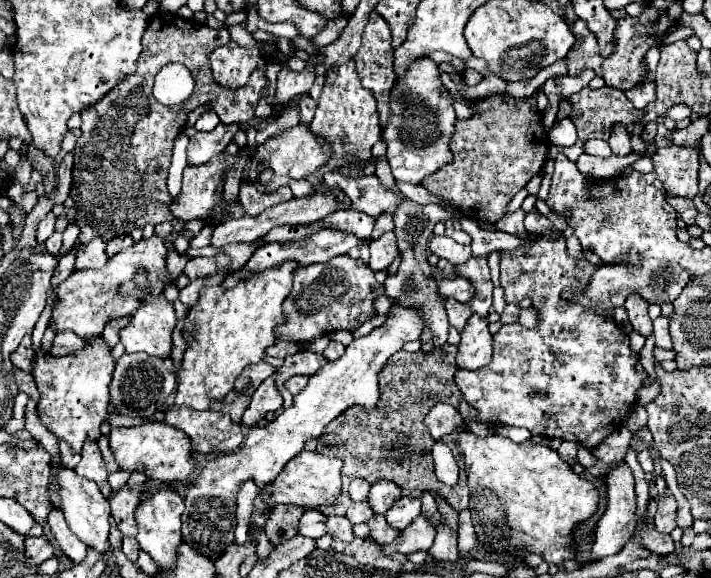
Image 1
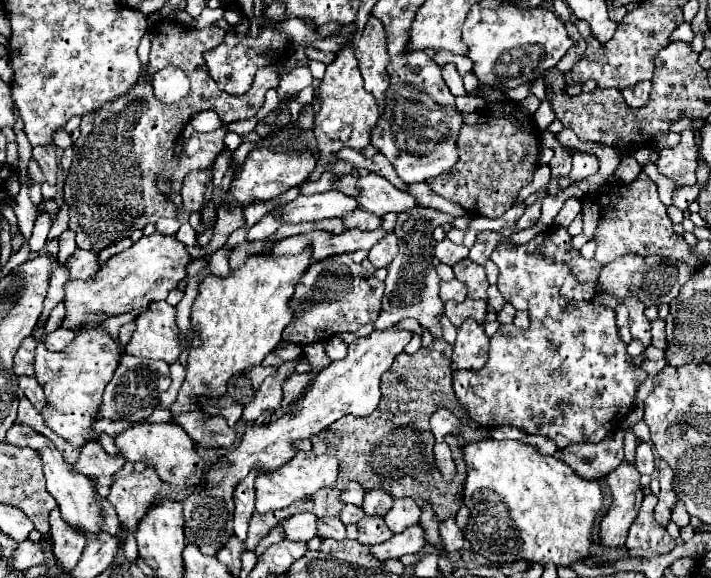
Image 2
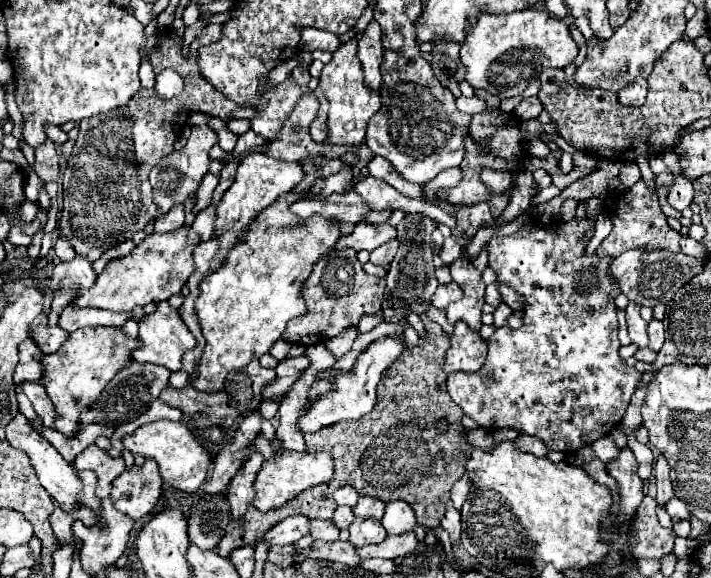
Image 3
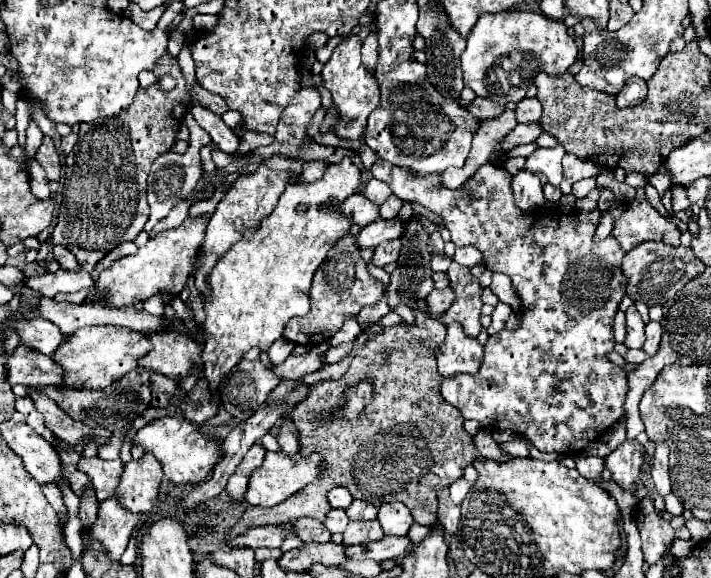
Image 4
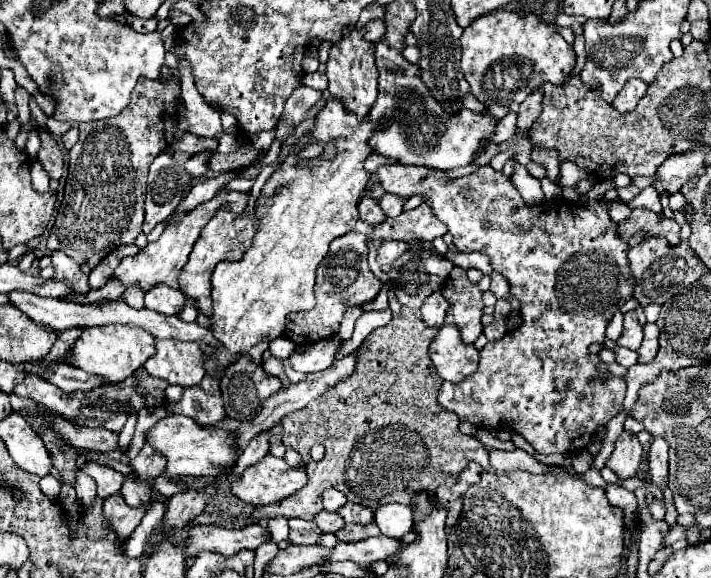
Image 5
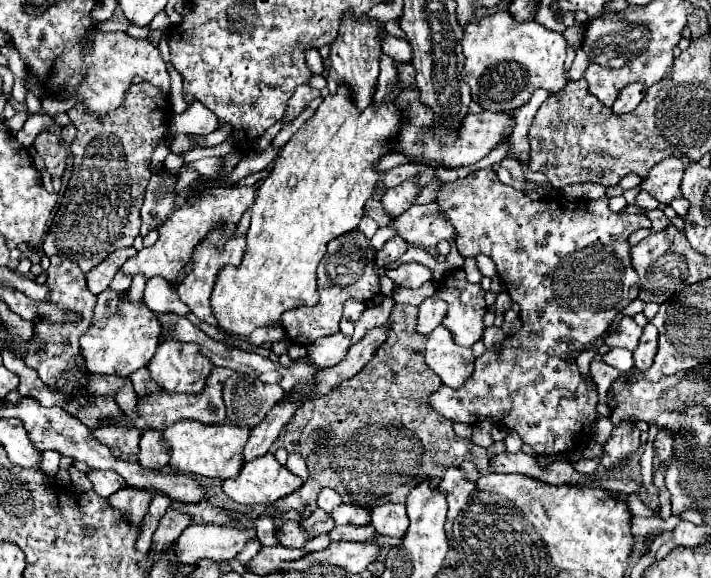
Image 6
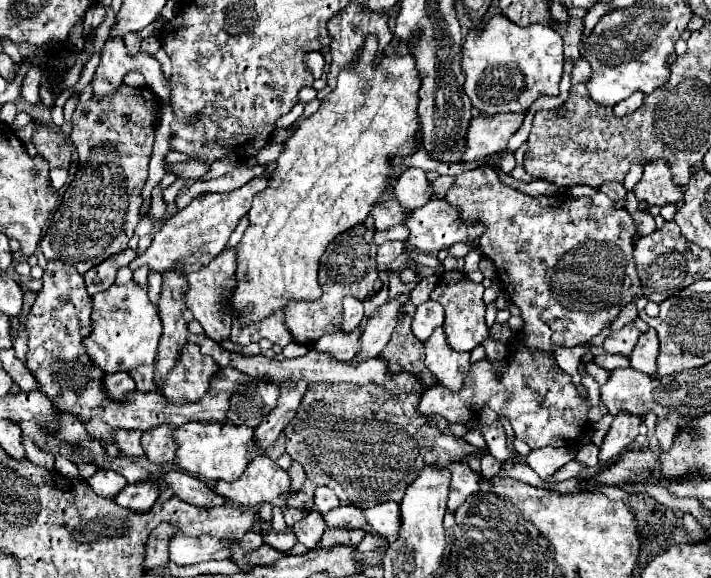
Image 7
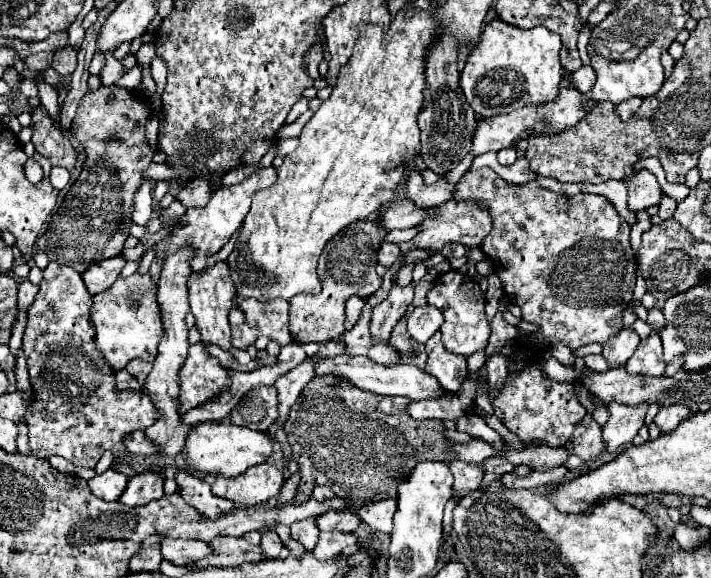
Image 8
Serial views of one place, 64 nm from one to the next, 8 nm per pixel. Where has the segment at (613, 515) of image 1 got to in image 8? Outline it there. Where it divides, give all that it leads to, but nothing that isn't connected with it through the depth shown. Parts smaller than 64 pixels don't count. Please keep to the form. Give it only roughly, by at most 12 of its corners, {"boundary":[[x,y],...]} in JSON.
{"boundary":[[602,404],[606,452],[630,444],[644,426],[646,404]]}

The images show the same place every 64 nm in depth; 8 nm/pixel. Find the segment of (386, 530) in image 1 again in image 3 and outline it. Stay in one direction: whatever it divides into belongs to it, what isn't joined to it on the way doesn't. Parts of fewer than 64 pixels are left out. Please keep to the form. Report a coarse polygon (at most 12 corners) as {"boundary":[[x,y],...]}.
{"boundary":[[360,520],[350,524],[348,542],[356,548],[380,544],[386,530],[380,520]]}

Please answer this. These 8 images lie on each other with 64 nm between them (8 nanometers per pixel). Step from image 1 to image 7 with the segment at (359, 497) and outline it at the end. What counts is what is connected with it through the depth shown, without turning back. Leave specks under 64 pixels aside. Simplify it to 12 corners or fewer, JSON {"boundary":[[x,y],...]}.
{"boundary":[[326,486],[316,488],[314,508],[324,512],[340,504],[338,496]]}

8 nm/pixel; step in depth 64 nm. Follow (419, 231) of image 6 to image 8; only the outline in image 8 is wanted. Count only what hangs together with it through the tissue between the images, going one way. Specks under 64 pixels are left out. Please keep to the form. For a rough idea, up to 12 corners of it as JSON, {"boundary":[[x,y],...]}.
{"boundary":[[450,200],[420,224],[416,248],[480,246],[492,230],[478,200]]}

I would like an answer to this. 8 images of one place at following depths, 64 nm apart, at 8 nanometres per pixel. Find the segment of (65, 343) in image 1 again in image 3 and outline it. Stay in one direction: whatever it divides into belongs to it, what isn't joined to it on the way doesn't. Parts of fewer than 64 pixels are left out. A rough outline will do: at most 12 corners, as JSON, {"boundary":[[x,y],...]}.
{"boundary":[[60,326],[32,328],[36,340],[44,354],[52,354],[68,338]]}

